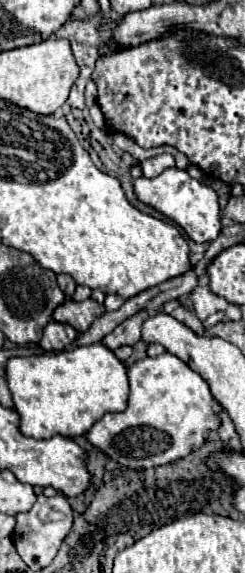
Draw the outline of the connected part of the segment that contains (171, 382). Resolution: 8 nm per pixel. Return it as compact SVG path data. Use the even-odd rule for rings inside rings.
M164 352L156 358L146 358L128 368L128 380L130 380L130 396L128 396L128 408L124 412L106 414L102 420L98 420L92 430L86 434L90 444L94 444L98 450L106 452L112 460L126 468L152 468L170 464L178 458L188 456L190 452L204 446L206 438L204 432L214 432L220 428L222 420L218 412L214 410L216 398L210 392L208 382L186 362L182 362L178 356Z

